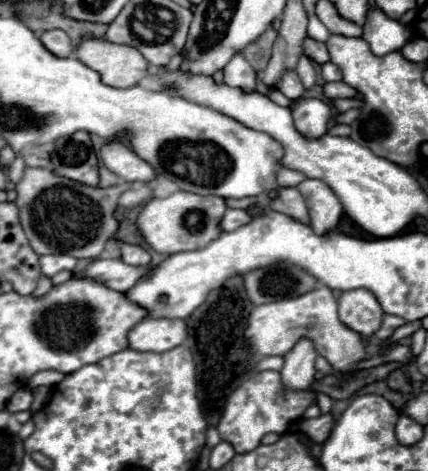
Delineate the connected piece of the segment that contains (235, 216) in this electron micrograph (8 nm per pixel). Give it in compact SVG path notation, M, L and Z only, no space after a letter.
M226 209L224 217L220 221L220 227L222 227L222 231L234 231L234 229L246 225L248 221L252 221L252 217L244 209Z

